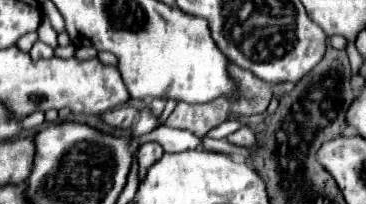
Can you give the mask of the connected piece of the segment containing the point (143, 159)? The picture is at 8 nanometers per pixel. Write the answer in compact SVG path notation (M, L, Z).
M147 142L139 148L139 178L143 176L145 168L153 164L153 160L159 160L159 156L163 156L163 148L161 146L155 146L155 142Z

